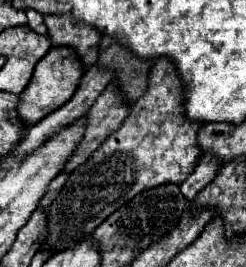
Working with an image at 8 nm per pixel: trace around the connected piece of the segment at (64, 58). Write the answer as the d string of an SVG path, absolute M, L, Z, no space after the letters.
M56 46L52 48L38 64L34 70L34 76L30 80L30 84L26 86L26 90L20 94L20 104L18 104L18 112L22 114L22 120L26 122L26 126L32 126L36 122L40 122L42 118L46 118L50 112L58 110L60 106L64 106L72 94L78 88L78 82L84 74L84 66L78 58L78 54L68 48L68 46Z

